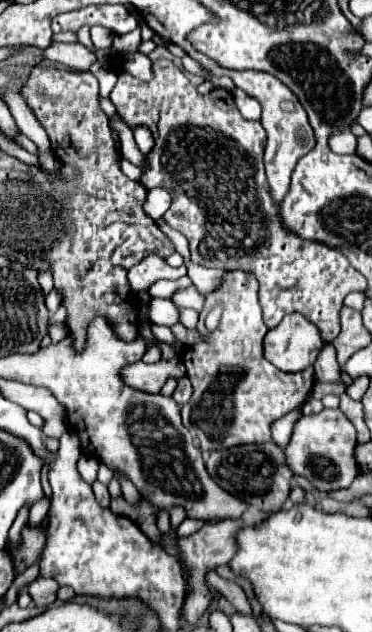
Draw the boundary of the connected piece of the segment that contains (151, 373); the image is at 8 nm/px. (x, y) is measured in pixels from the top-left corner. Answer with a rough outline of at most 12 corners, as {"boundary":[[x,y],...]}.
{"boundary":[[179,357],[153,365],[137,361],[121,371],[123,383],[159,393],[169,377],[185,375]]}

